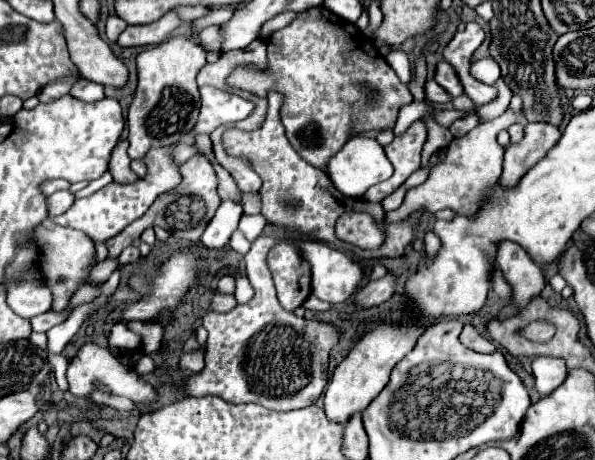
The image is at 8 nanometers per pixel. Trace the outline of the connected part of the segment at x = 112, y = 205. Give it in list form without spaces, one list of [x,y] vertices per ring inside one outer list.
[[[169,147],[151,149],[145,155],[143,161],[147,165],[147,175],[145,177],[141,177],[141,179],[137,179],[133,183],[109,183],[109,185],[101,187],[99,191],[95,191],[93,195],[89,195],[85,199],[77,199],[63,215],[55,217],[53,221],[57,221],[59,225],[65,225],[65,227],[83,231],[95,243],[105,243],[107,239],[115,237],[129,223],[143,217],[145,211],[153,205],[153,201],[161,193],[167,193],[169,189],[175,189],[181,183],[181,173],[177,169],[179,165],[173,159],[173,149],[169,149]]]

